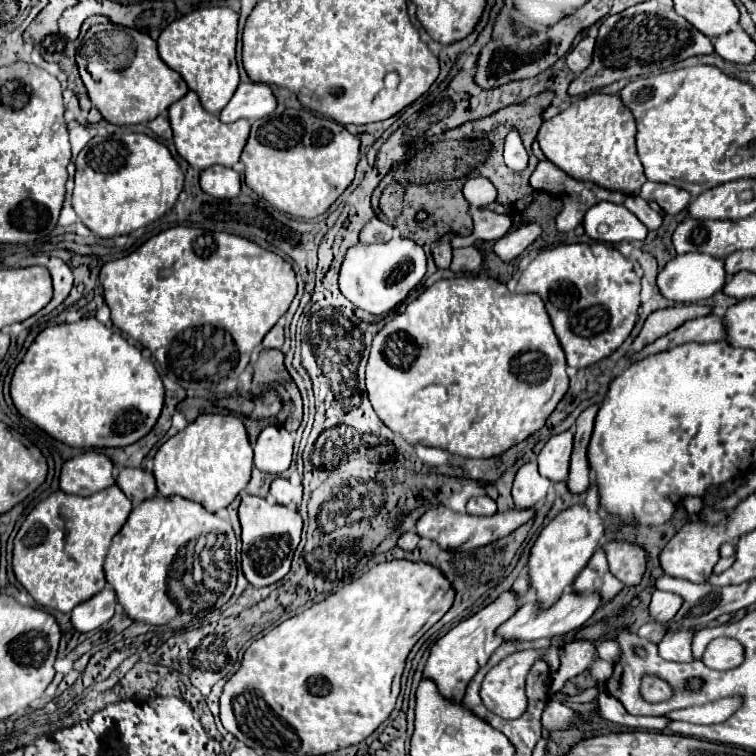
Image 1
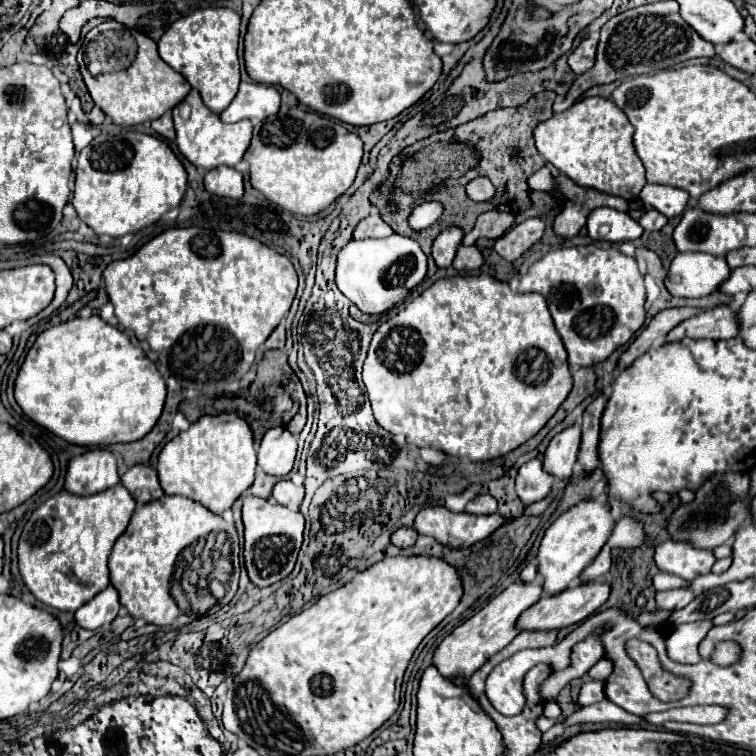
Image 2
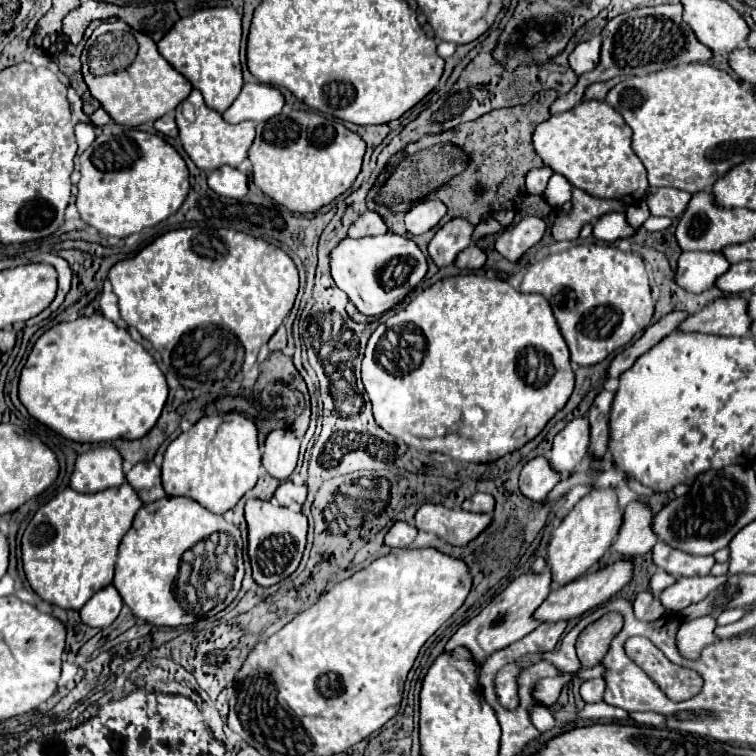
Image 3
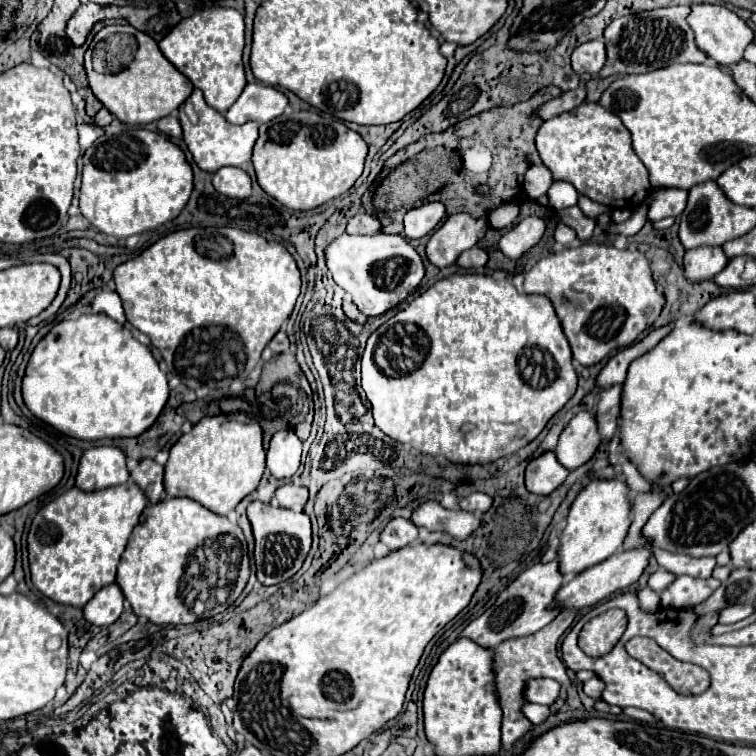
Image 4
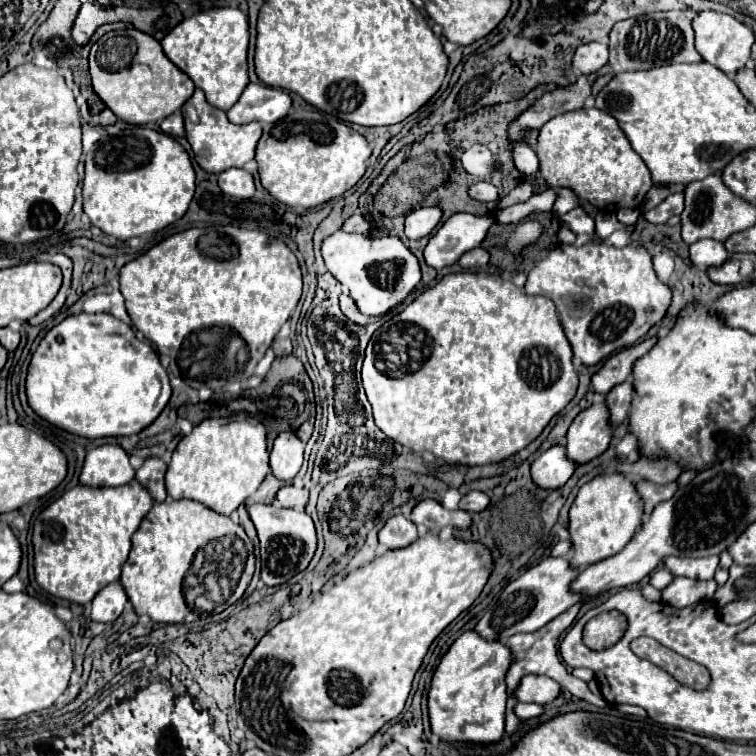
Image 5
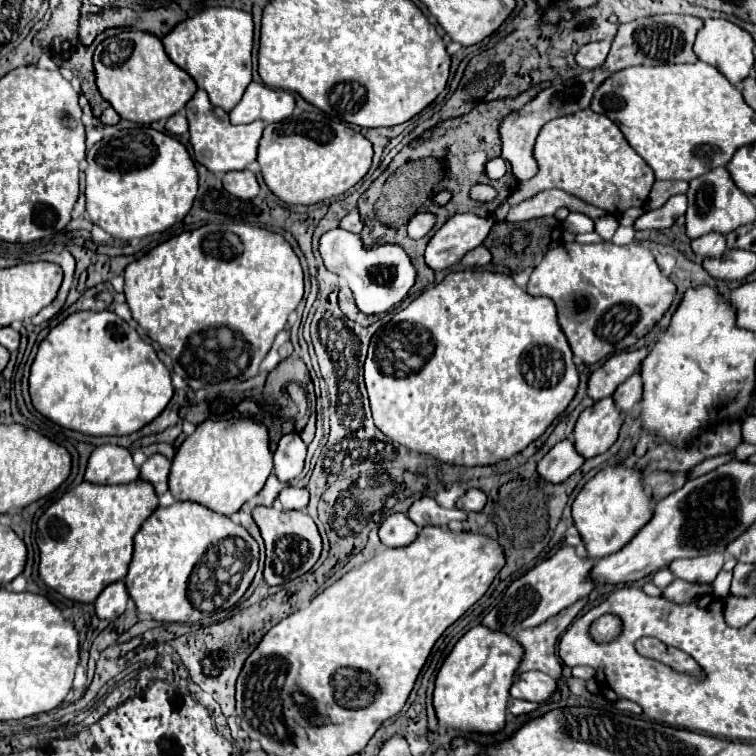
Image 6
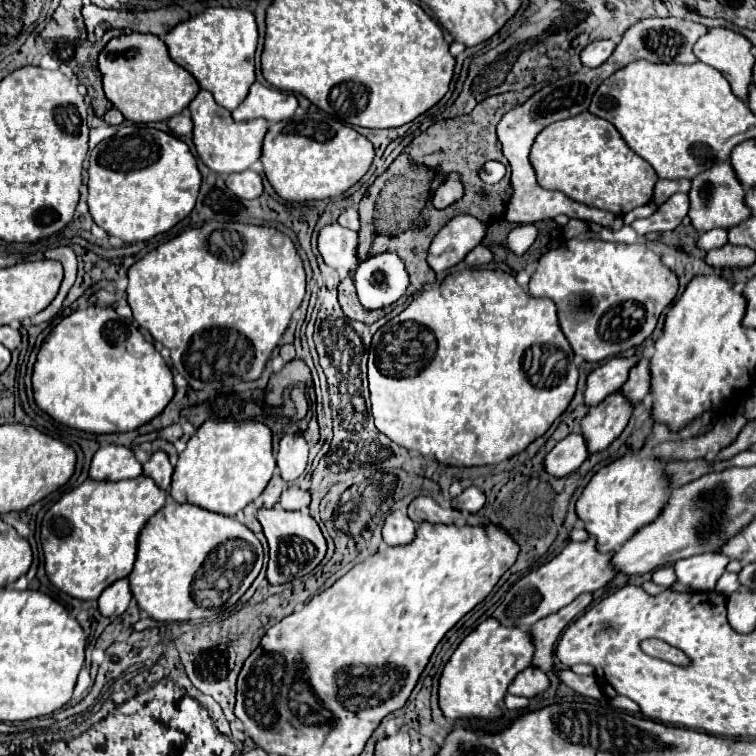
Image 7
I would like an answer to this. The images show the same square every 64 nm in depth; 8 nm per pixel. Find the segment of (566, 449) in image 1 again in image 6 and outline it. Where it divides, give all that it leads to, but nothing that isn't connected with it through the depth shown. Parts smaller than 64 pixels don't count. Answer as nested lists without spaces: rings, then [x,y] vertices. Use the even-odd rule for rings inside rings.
[[[610,398],[598,400],[594,406],[586,408],[574,428],[576,450],[584,458],[594,458],[606,452],[618,438],[618,432],[624,424],[622,412],[616,408],[616,402]]]

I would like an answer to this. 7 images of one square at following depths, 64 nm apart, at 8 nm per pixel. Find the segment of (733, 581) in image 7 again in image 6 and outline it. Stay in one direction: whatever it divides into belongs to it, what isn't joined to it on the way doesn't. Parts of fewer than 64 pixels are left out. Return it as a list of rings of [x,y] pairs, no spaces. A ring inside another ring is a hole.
[[[722,570],[722,572],[718,574],[718,578],[714,580],[714,584],[712,584],[714,594],[726,598],[726,596],[730,594],[730,584],[732,584],[732,572],[724,572],[724,570]]]

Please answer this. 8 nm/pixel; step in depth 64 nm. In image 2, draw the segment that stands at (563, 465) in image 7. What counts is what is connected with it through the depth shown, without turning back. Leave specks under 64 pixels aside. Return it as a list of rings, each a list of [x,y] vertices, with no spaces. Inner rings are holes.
[[[540,458],[528,460],[516,476],[516,492],[524,504],[532,504],[546,498],[552,490],[552,484],[554,476],[544,472],[544,464]]]

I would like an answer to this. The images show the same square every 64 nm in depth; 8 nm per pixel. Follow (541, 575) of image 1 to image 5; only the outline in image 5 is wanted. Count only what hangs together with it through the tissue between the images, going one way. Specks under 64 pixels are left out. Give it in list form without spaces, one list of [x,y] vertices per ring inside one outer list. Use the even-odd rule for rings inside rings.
[[[618,472],[616,474],[600,474],[596,478],[592,478],[590,482],[586,482],[580,488],[580,492],[570,508],[570,534],[572,534],[574,548],[576,548],[576,552],[572,556],[572,566],[586,568],[594,562],[614,556],[628,544],[628,540],[632,540],[636,530],[642,526],[642,522],[644,522],[644,502],[630,478],[626,478],[624,474],[618,474]]]

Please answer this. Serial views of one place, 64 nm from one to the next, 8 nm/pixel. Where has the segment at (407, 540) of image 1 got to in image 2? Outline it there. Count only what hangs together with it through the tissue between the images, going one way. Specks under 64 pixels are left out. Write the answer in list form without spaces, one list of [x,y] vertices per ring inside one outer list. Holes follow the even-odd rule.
[[[402,526],[402,528],[398,528],[396,532],[392,532],[390,542],[392,542],[394,546],[398,546],[398,548],[410,548],[410,546],[416,542],[416,538],[418,538],[418,532],[416,532],[414,528]]]

